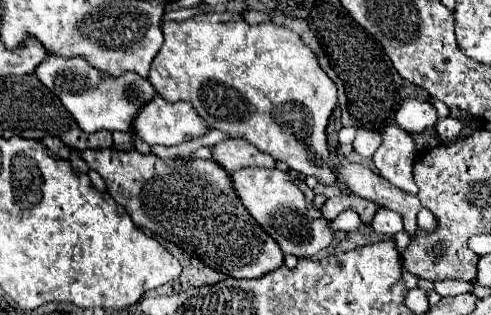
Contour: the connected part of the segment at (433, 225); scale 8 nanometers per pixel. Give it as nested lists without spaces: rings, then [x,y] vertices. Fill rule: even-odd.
[[[421,207],[418,215],[418,228],[421,229],[423,232],[431,232],[437,229],[437,219],[436,217],[426,208]]]

